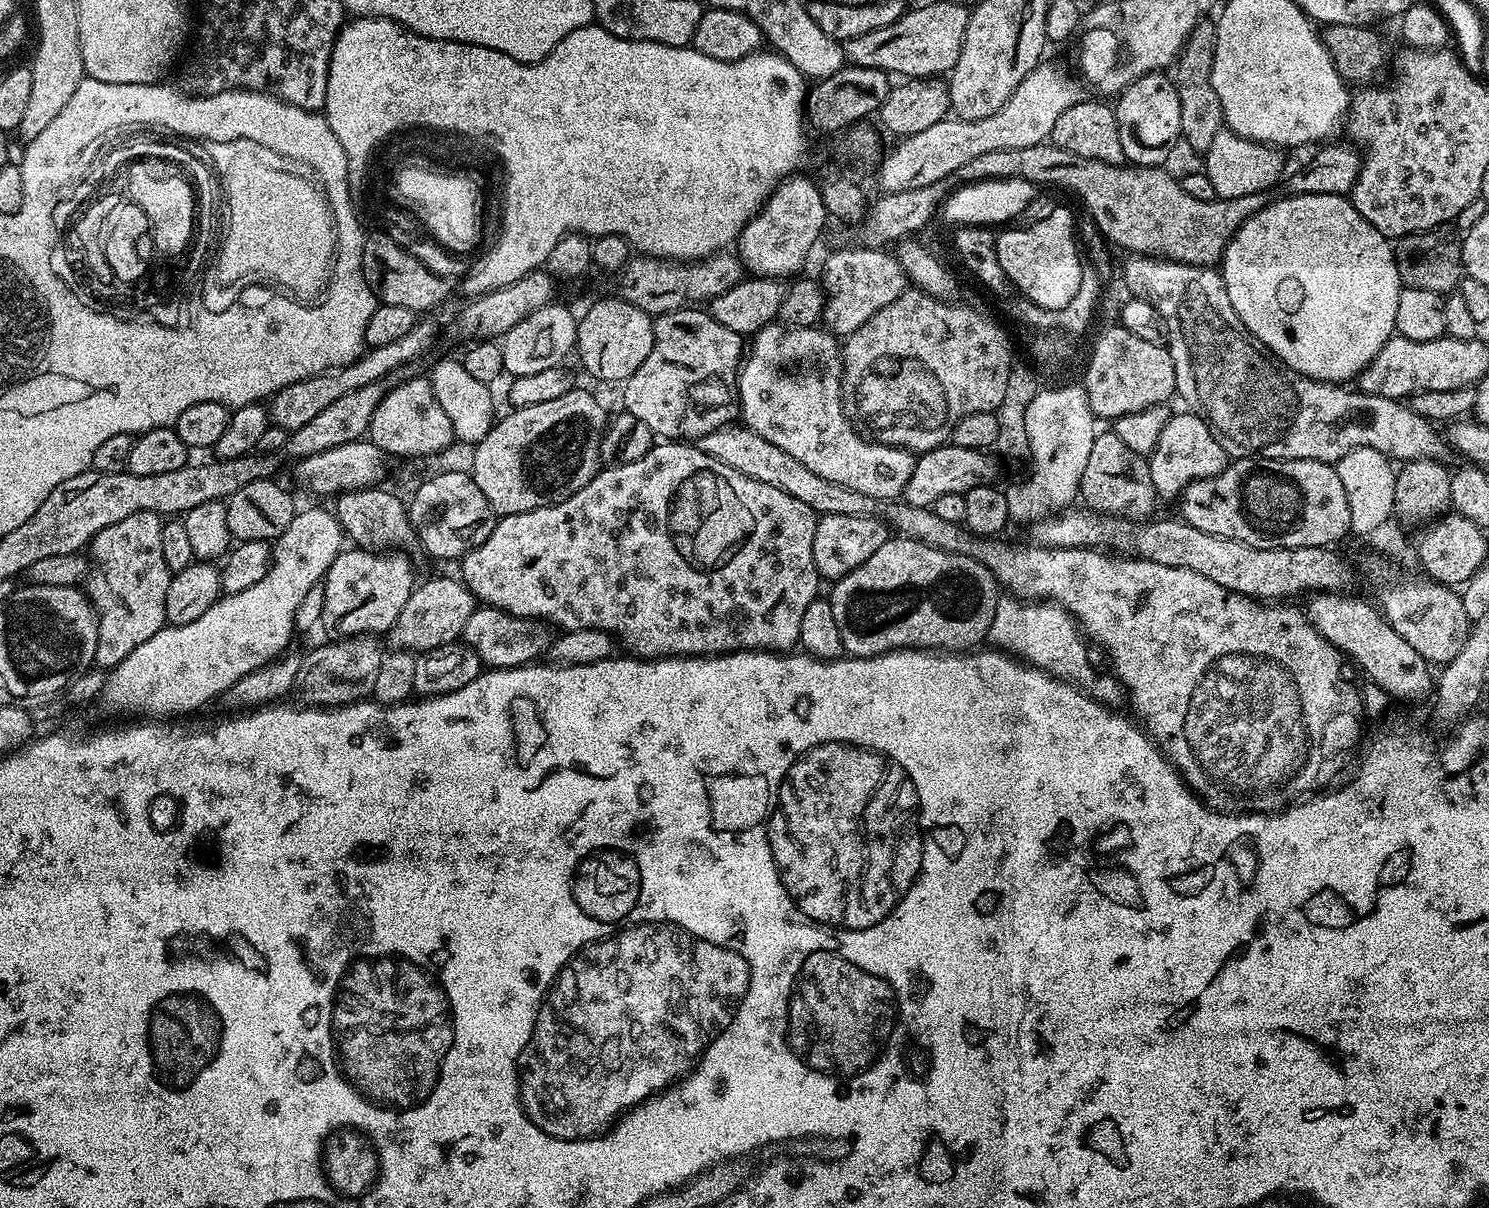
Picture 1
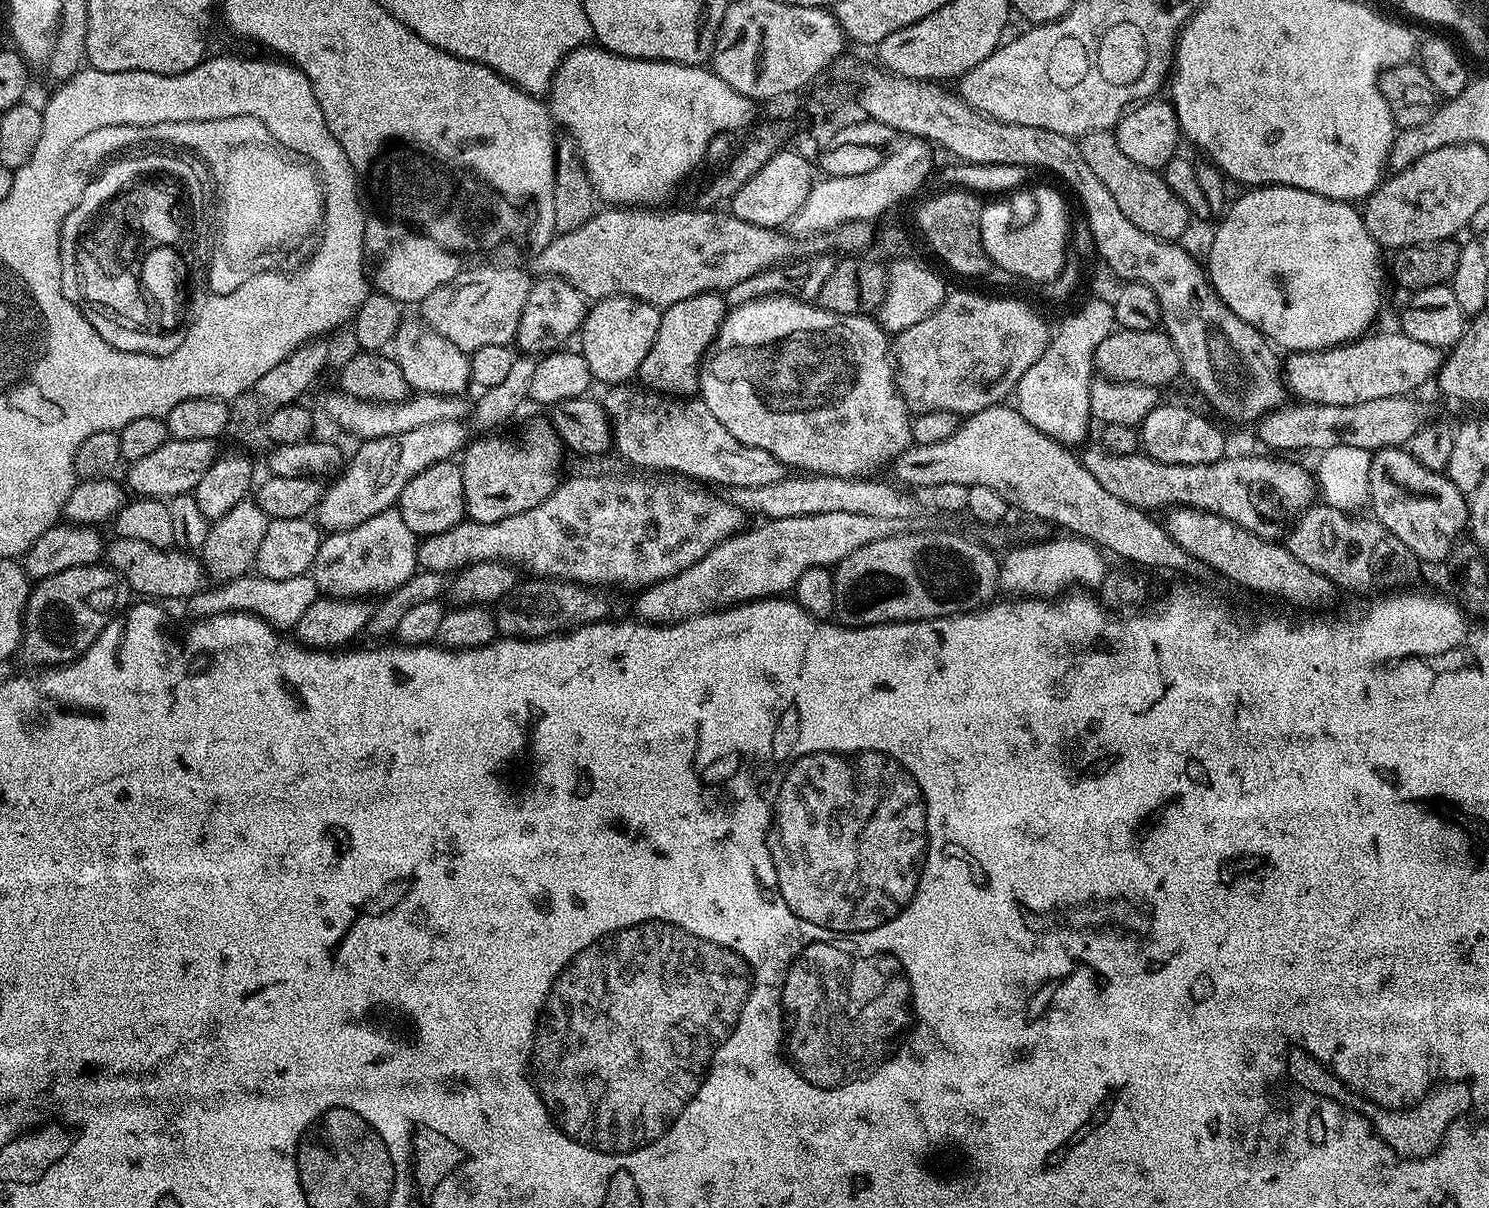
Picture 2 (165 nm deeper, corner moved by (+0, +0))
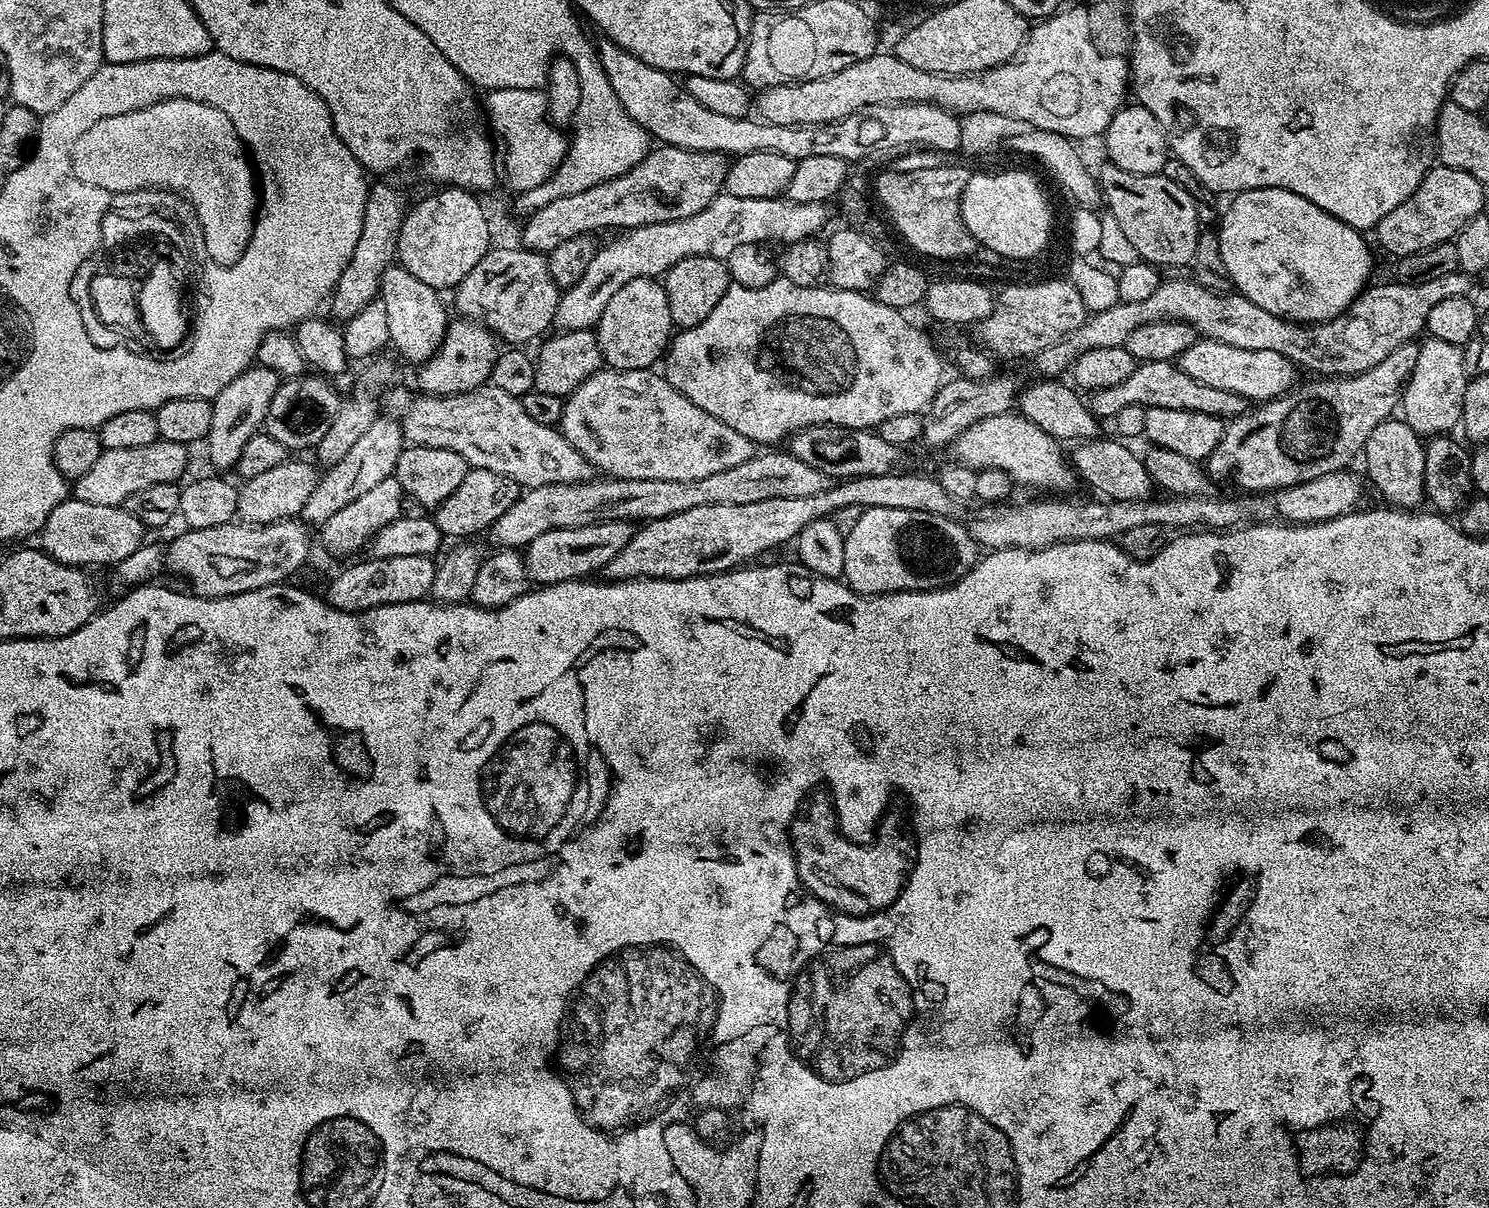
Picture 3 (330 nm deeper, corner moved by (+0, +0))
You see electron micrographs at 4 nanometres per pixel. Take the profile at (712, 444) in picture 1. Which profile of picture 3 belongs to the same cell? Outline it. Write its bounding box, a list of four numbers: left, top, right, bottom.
[558,367,758,482]

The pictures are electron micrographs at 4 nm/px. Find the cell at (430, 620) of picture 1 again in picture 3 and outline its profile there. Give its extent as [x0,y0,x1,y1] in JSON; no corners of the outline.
[523,520,634,585]

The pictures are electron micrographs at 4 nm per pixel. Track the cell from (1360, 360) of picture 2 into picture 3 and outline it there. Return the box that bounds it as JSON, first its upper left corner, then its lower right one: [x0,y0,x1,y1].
[1178,338,1297,402]

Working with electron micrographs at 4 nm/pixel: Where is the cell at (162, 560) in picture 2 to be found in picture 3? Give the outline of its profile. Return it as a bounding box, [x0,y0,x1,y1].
[164,518,314,598]

